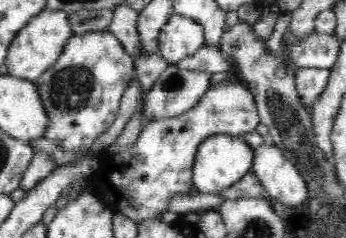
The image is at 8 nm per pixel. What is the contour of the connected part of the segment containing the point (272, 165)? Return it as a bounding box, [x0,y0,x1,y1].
[252,145,311,208]

